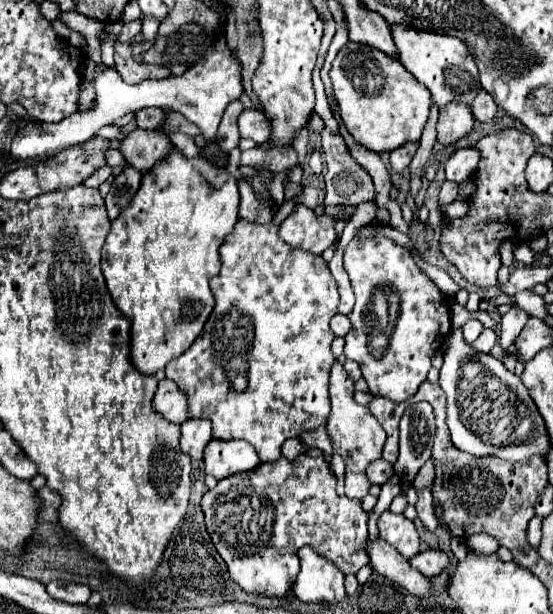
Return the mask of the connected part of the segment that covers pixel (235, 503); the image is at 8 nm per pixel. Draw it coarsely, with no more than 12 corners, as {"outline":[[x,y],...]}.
{"outline":[[281,457],[203,495],[243,591],[287,595],[297,549],[369,563],[369,513],[323,457]]}

